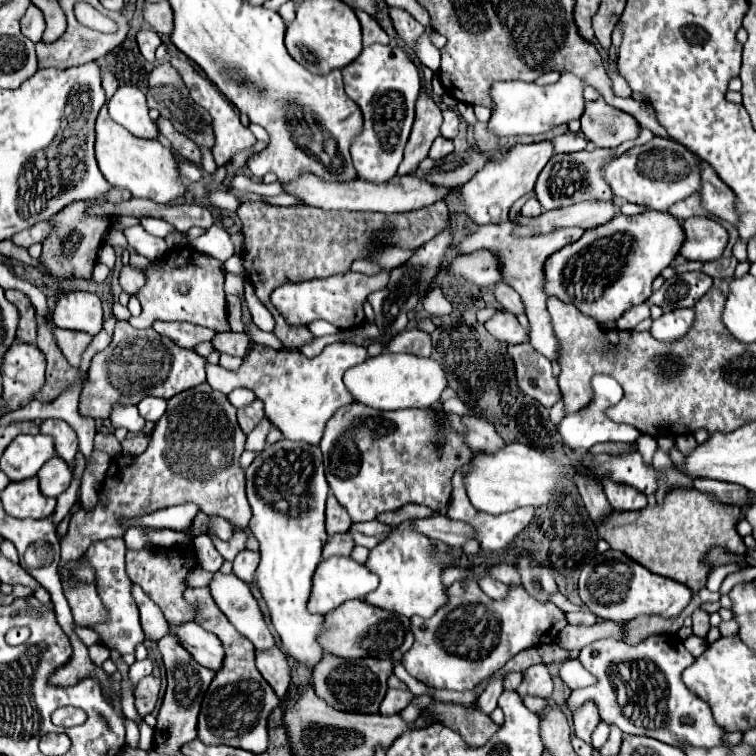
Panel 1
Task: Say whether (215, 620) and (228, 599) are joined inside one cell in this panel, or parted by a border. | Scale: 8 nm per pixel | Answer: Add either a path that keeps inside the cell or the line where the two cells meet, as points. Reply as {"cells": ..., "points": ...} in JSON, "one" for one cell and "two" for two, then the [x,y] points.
{"cells":"two","points":[[208,587],[216,606],[228,617],[234,628],[252,642],[255,651]]}

